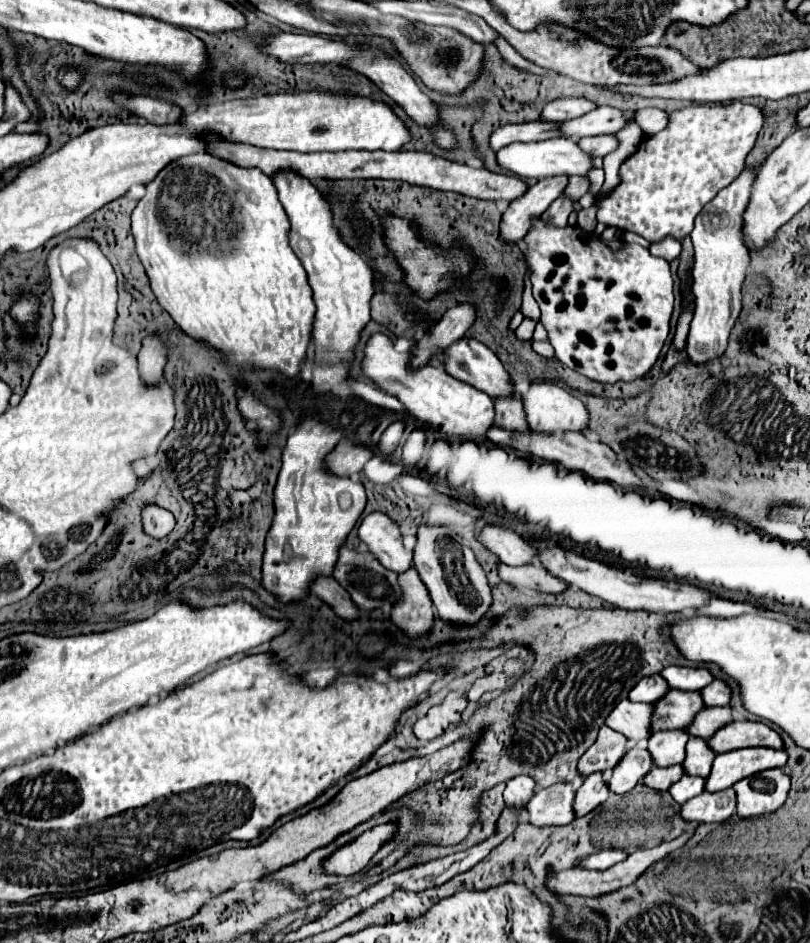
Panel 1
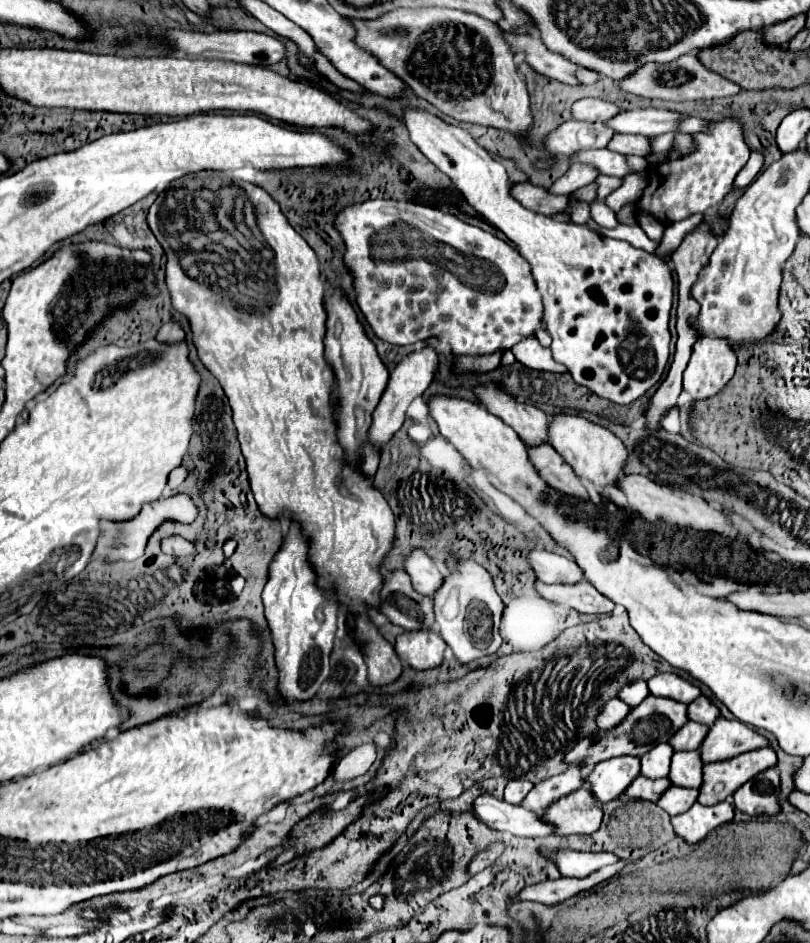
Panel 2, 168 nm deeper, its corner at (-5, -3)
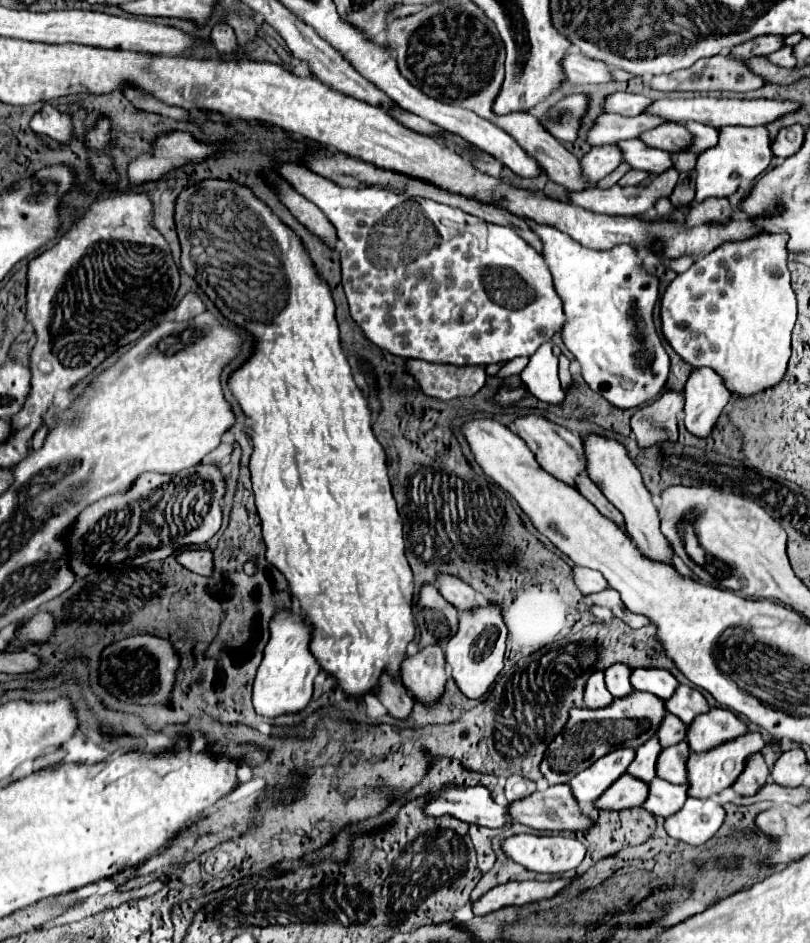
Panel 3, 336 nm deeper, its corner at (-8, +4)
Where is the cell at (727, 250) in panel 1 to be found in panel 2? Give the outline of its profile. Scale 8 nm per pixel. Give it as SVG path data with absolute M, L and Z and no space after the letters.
M698 338L688 368L684 370L684 388L694 400L708 398L726 386L734 370L736 350L732 350L728 338Z

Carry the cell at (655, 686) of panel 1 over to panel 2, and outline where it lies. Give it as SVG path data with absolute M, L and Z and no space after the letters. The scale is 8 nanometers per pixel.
M636 680L636 682L630 682L628 686L624 686L624 690L620 692L620 700L624 700L628 706L638 706L644 698L650 696L650 690L648 690L648 684L646 680Z

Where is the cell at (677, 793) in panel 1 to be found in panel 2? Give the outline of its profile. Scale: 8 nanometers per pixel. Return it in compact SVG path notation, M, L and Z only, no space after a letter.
M672 786L668 788L666 794L662 794L662 798L658 800L658 806L664 808L670 816L682 814L686 812L698 798L698 790L696 788L680 788L680 786Z

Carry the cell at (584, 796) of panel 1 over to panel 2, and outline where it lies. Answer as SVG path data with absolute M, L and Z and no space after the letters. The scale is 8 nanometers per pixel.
M580 788L552 804L544 816L556 824L556 834L592 834L602 822L602 808L592 790Z

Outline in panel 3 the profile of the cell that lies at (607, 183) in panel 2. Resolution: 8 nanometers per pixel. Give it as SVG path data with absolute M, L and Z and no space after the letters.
M631 169L631 171L619 181L619 185L639 185L639 183L643 183L647 177L649 177L649 173L645 173L645 171L637 171L637 169Z

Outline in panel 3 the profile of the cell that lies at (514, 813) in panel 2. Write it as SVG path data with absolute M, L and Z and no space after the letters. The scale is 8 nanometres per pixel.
M445 783L437 793L431 793L425 801L423 813L429 817L451 815L459 821L481 827L503 827L509 819L505 799L499 803L481 785L465 787L455 783Z

